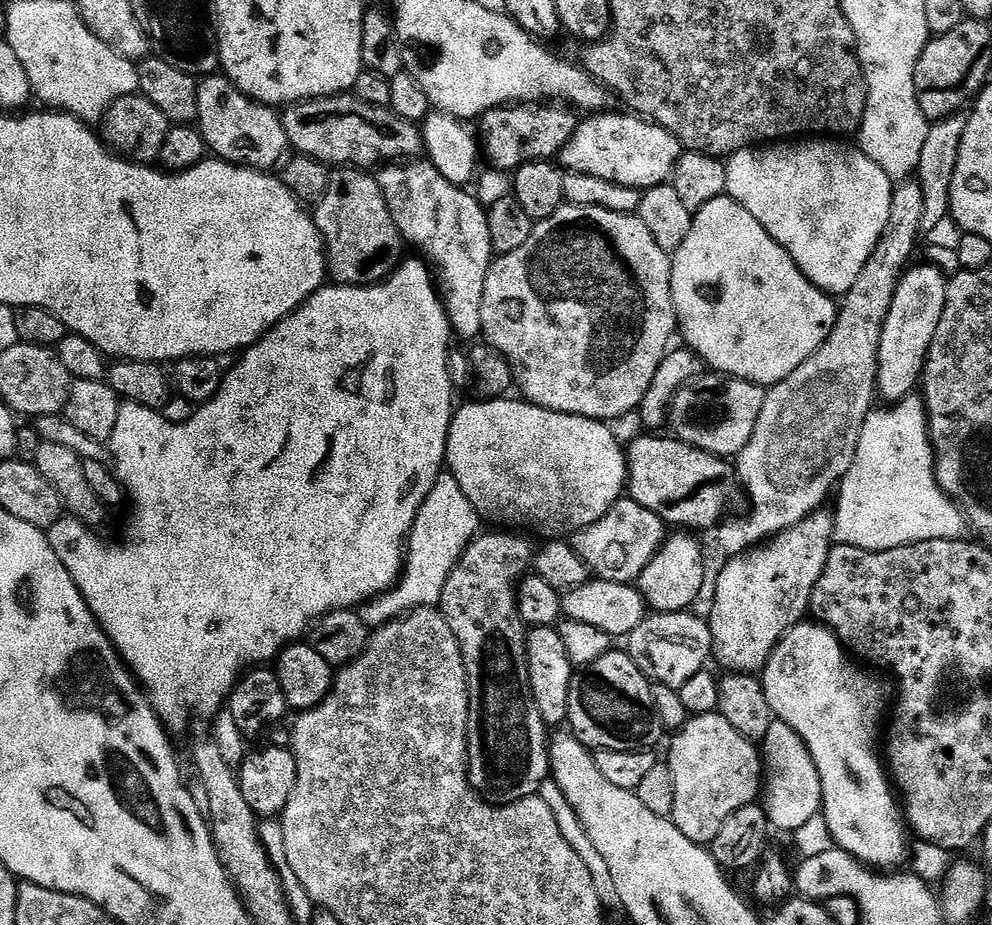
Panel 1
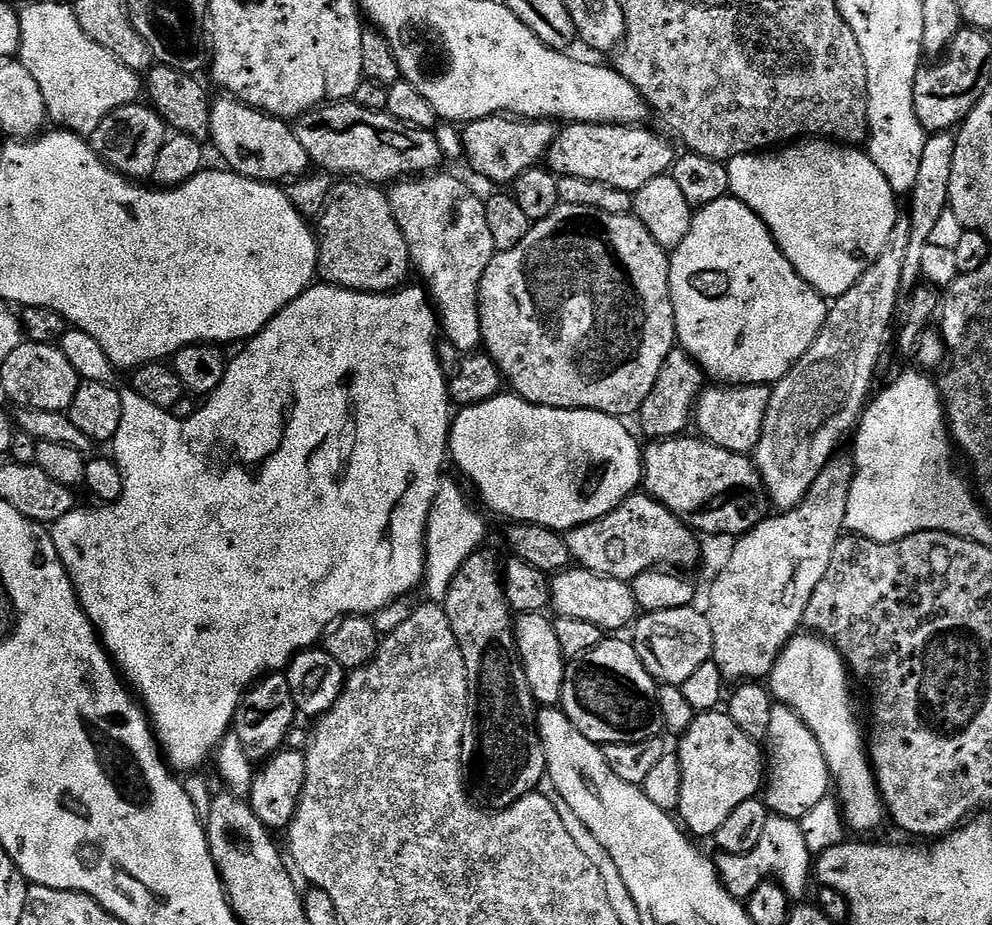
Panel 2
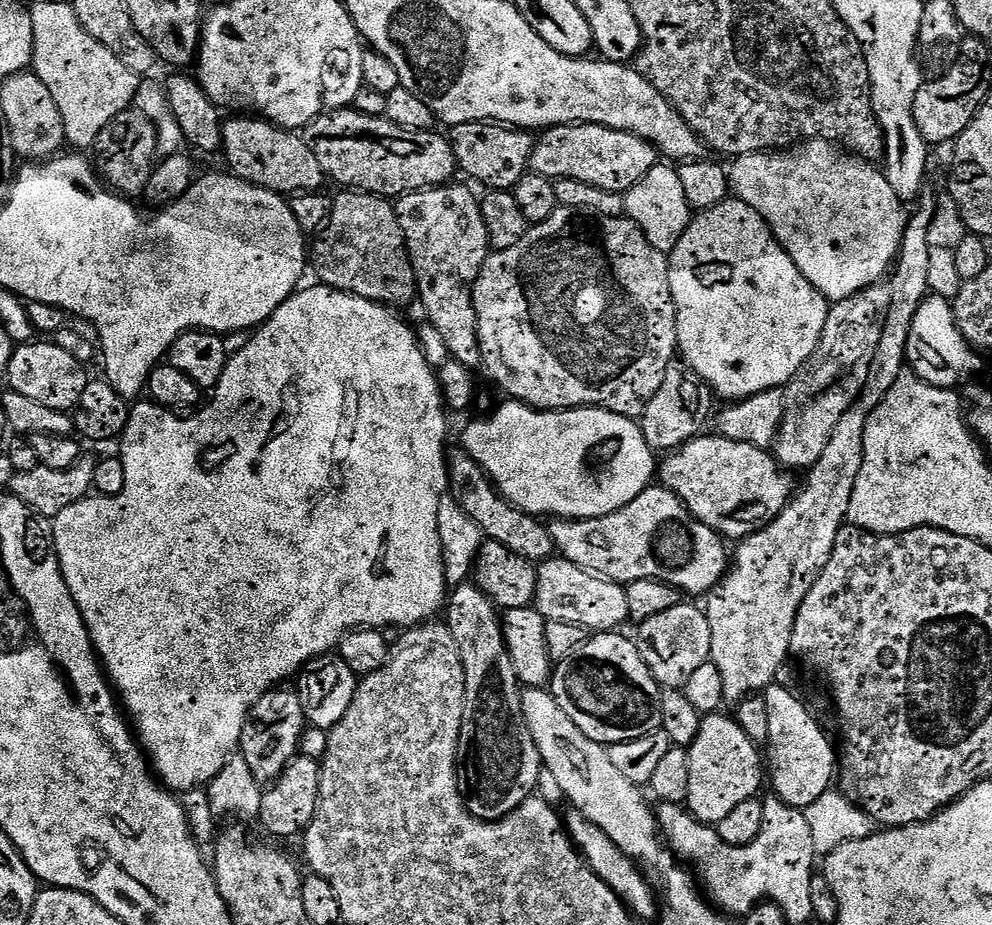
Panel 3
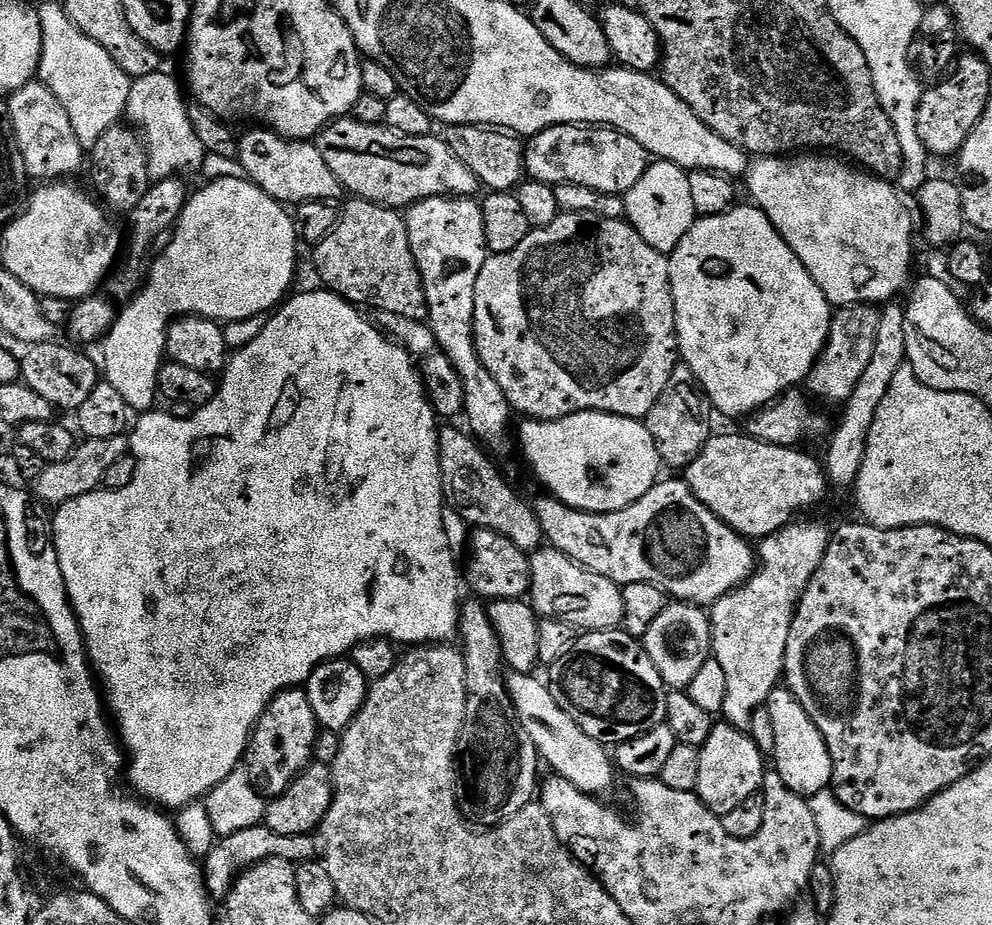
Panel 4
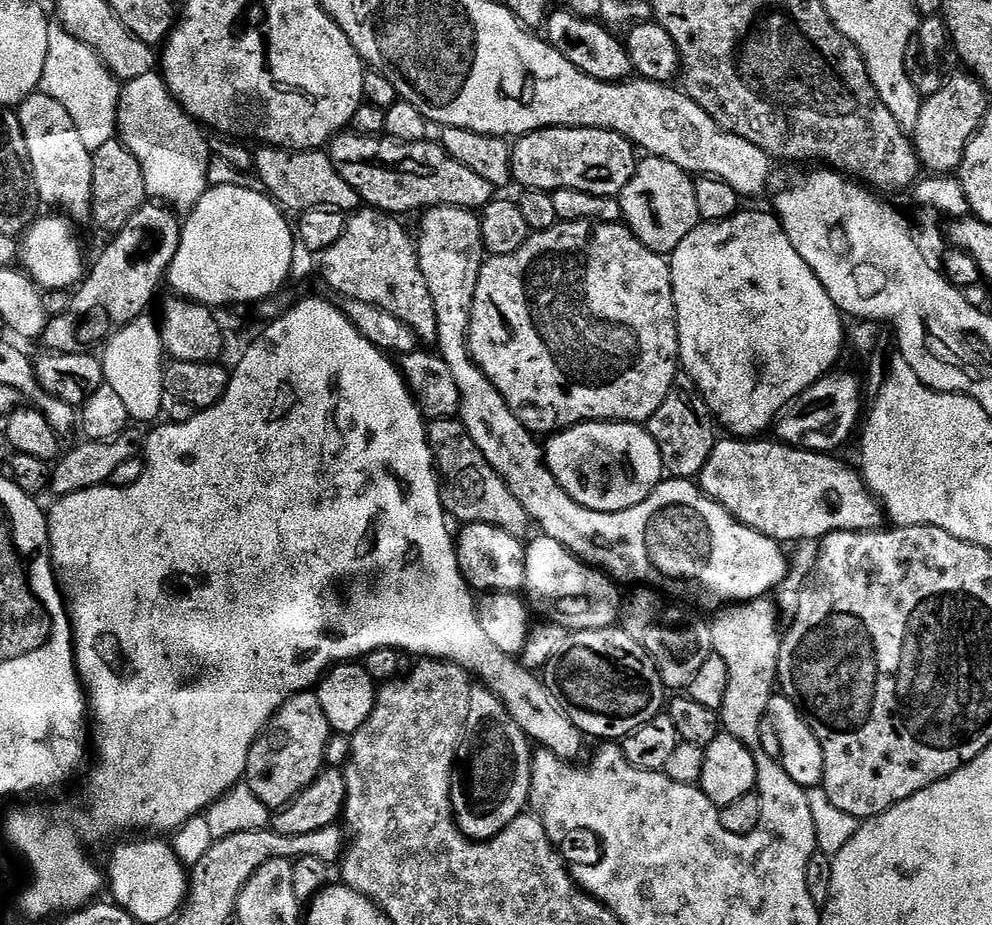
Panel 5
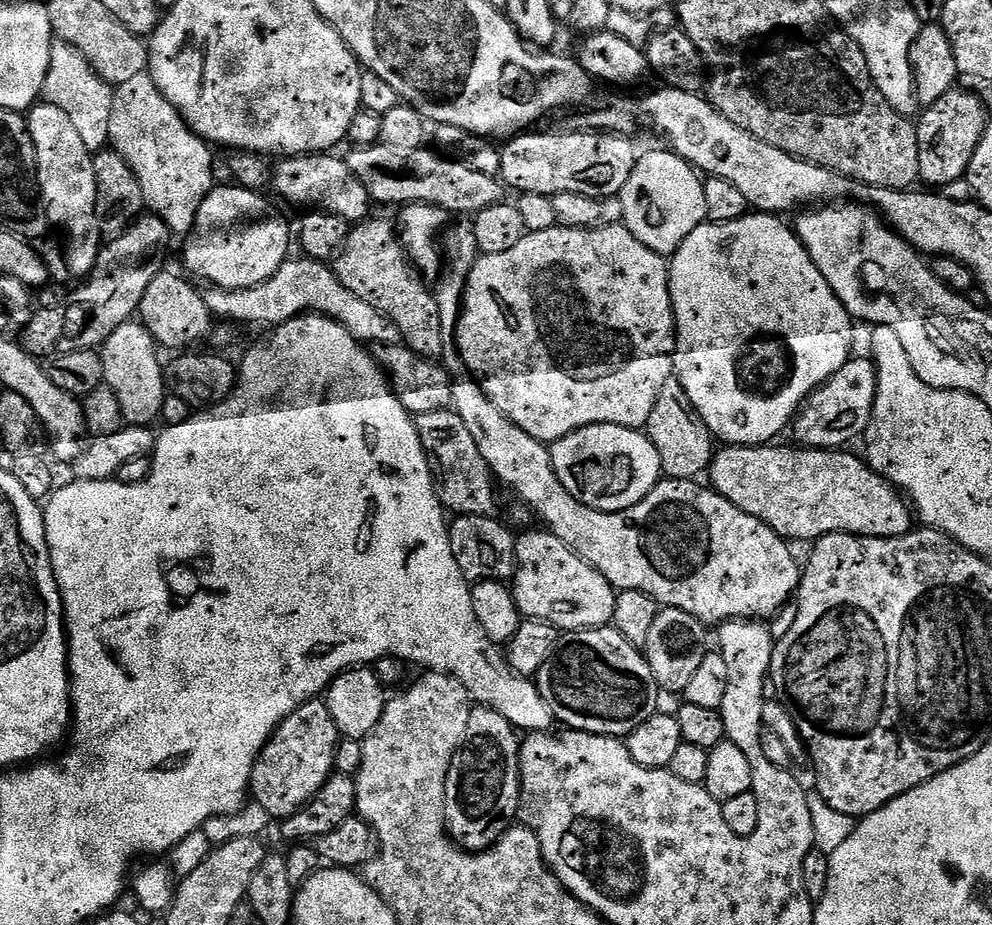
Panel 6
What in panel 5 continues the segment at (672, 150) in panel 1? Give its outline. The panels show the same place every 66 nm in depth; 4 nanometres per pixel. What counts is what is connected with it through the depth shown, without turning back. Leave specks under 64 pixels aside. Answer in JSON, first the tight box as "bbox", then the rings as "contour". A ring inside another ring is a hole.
{"bbox":[512,128,638,197],"contour":[[[543,128],[526,133],[512,144],[512,179],[524,190],[582,190],[619,197],[636,172],[637,163],[638,152],[632,141],[609,128]]]}

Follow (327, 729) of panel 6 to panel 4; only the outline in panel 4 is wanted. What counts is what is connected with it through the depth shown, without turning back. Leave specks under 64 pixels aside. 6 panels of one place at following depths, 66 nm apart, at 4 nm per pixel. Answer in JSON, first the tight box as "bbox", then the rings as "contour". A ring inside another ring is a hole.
{"bbox":[246,688,321,796],"contour":[[[290,688],[272,699],[252,730],[246,753],[246,769],[253,786],[261,796],[283,796],[286,789],[296,781],[296,777],[313,763],[316,737],[321,731],[314,710],[310,706],[307,691]]]}

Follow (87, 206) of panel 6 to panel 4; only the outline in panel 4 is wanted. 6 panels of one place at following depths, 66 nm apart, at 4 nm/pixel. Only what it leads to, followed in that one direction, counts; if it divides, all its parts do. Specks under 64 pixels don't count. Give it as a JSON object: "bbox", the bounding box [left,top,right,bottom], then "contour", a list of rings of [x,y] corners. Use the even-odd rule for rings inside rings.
{"bbox":[7,80,86,182],"contour":[[[33,80],[7,97],[8,117],[12,120],[14,134],[18,138],[18,150],[26,162],[29,177],[36,182],[60,182],[85,167],[86,149],[78,142],[74,126],[70,126],[70,114],[62,107],[62,102],[54,98],[48,87]]]}

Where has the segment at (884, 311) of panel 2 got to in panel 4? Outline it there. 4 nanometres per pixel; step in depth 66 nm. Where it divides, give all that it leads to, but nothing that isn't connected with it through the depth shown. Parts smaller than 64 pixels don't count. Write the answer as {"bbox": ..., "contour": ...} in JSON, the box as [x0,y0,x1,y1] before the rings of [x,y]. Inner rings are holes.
{"bbox":[806,304,881,402],"contour":[[[853,304],[839,309],[833,315],[832,329],[828,331],[828,343],[825,344],[812,373],[808,375],[806,388],[824,400],[847,402],[858,386],[858,378],[866,371],[870,357],[874,355],[874,342],[878,338],[878,322],[881,309],[870,304]]]}

